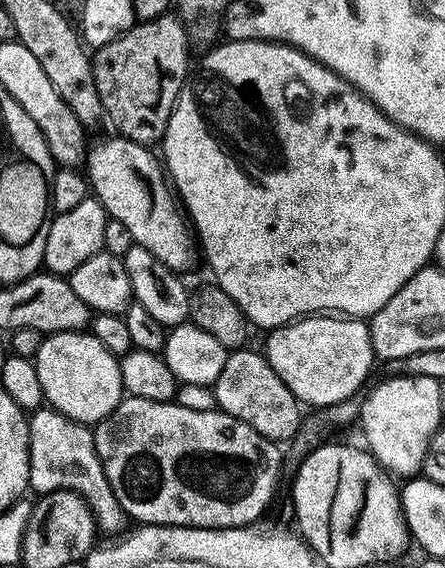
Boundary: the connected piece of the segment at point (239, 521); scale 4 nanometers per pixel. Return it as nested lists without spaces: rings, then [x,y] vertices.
[[[126,396],[93,431],[108,484],[122,511],[138,524],[204,526],[209,530],[249,526],[257,523],[257,518],[269,508],[282,478],[279,443],[217,408],[196,412],[193,408],[184,408],[177,400],[153,402]]]

